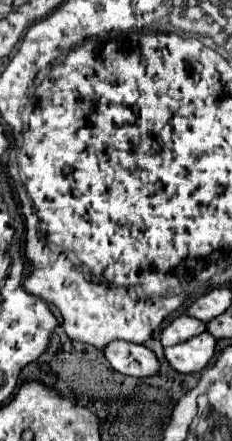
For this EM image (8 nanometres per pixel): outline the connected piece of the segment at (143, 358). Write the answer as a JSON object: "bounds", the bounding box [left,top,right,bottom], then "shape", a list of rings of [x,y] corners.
{"bounds":[104,341,160,377],"shape":[[[112,341],[104,349],[106,359],[110,361],[112,369],[120,371],[122,375],[130,377],[152,377],[160,373],[160,361],[144,345],[128,343],[128,341]]]}

